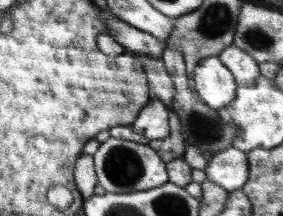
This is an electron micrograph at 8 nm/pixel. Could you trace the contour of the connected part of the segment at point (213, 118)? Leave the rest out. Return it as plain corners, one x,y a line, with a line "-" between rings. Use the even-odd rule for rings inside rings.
165,47
162,54
162,61
166,70
171,74
176,94
173,103
169,106
170,110
178,114
180,124
182,125
182,136
185,145
194,144
209,159
216,153
221,153
224,149
232,148
232,142
240,137
240,130
229,122
221,118
220,111
214,107
208,106
192,89
188,70
185,67
185,59
182,58
182,51
178,47

